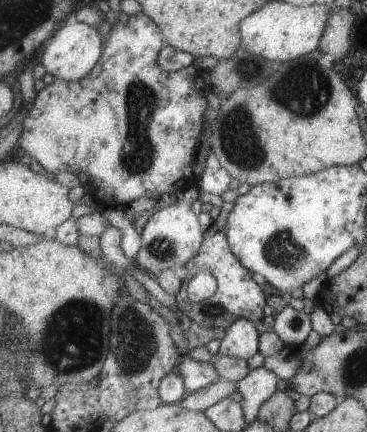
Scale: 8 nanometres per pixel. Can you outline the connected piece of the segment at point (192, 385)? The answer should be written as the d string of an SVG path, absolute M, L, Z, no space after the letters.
M189 353L184 354L184 357L178 364L177 371L185 378L188 393L201 390L201 388L211 386L211 384L221 380L221 374L217 372L214 361L197 362L197 360L193 360L190 357Z

